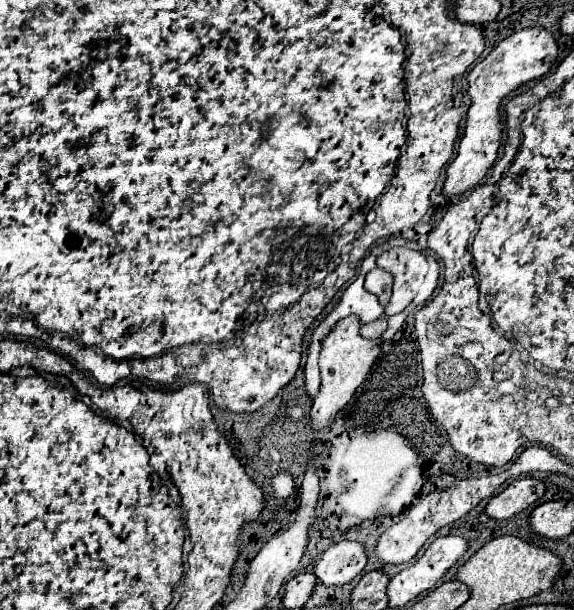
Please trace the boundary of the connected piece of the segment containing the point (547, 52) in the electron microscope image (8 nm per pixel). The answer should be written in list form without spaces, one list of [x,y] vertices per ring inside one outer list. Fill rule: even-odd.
[[[527,27],[511,37],[503,39],[483,61],[479,61],[471,73],[467,75],[469,81],[469,97],[471,97],[471,107],[467,113],[467,127],[465,135],[459,143],[457,157],[451,161],[447,167],[447,181],[443,187],[443,193],[447,197],[465,193],[479,185],[479,181],[485,177],[487,169],[495,163],[497,159],[497,149],[501,141],[501,123],[499,123],[499,105],[503,97],[513,93],[515,89],[523,87],[529,81],[541,79],[543,75],[549,73],[557,59],[557,41],[555,37],[543,29],[543,27]]]

